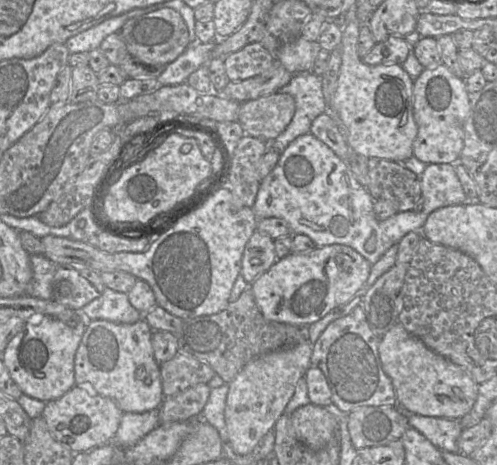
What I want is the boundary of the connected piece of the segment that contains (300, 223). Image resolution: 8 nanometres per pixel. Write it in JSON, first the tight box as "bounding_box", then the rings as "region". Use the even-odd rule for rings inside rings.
{"bounding_box":[252,71,478,265],"region":[[[312,71],[310,72],[302,72],[302,73],[297,73],[293,74],[292,79],[290,82],[283,86],[278,92],[281,93],[287,93],[290,94],[294,100],[295,100],[295,113],[293,116],[293,119],[291,120],[290,124],[287,126],[287,128],[272,142],[269,143],[269,148],[274,149],[276,152],[280,153],[278,162],[274,169],[263,179],[261,180],[258,193],[255,199],[255,203],[252,207],[253,212],[255,213],[256,217],[258,219],[263,219],[263,218],[282,218],[285,221],[288,222],[290,225],[292,234],[304,234],[307,235],[309,238],[311,238],[314,243],[316,244],[317,247],[322,247],[322,246],[327,246],[327,245],[333,245],[333,244],[340,244],[340,245],[346,245],[348,247],[351,247],[355,251],[357,251],[359,254],[361,254],[371,265],[374,265],[377,263],[380,258],[383,256],[383,254],[394,244],[398,244],[399,241],[409,232],[411,231],[421,231],[427,217],[429,216],[430,213],[433,211],[445,207],[445,206],[451,206],[451,205],[458,205],[462,204],[465,202],[478,202],[478,201],[469,201],[467,200],[467,196],[462,188],[462,185],[459,181],[459,178],[456,175],[455,172],[455,164],[448,164],[448,163],[435,163],[435,164],[426,164],[425,162],[422,162],[418,160],[414,155],[405,160],[404,162],[399,162],[402,163],[407,169],[411,170],[413,173],[415,173],[417,176],[420,177],[420,183],[421,183],[421,191],[422,191],[422,198],[419,201],[419,206],[414,208],[411,211],[405,211],[405,212],[397,212],[393,216],[383,220],[383,221],[378,221],[375,217],[373,206],[374,206],[374,200],[368,190],[362,186],[354,177],[353,172],[351,169],[348,167],[348,164],[339,158],[331,148],[329,148],[324,142],[316,138],[313,134],[310,133],[310,127],[312,124],[312,121],[319,116],[320,114],[324,113],[326,111],[326,102],[324,99],[323,91],[322,91],[322,78],[316,74],[314,74]],[[438,192],[444,192],[445,194],[445,200],[439,200],[437,198],[437,193]],[[374,238],[376,247],[373,252],[368,252],[365,249],[365,244],[366,242],[370,239]]]}

